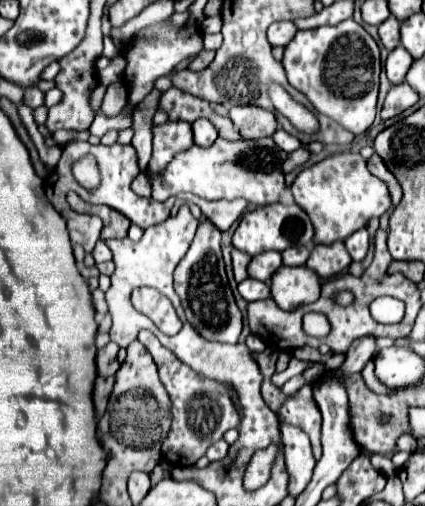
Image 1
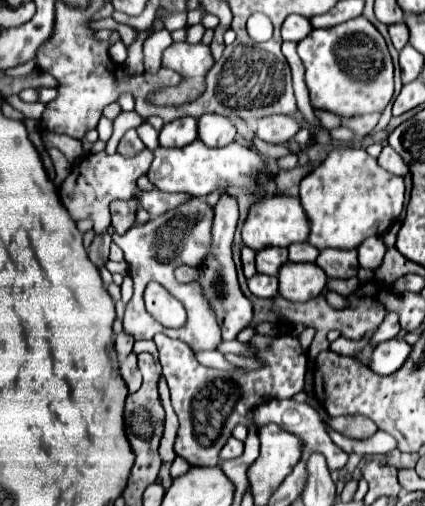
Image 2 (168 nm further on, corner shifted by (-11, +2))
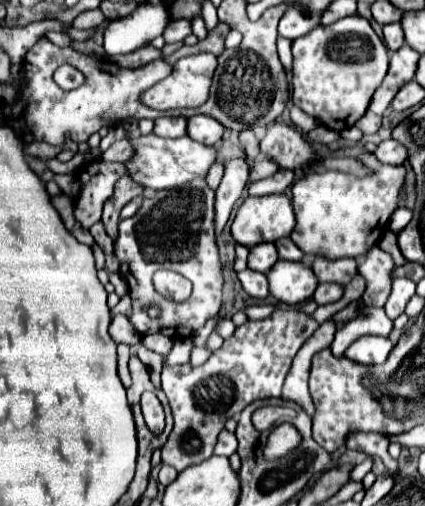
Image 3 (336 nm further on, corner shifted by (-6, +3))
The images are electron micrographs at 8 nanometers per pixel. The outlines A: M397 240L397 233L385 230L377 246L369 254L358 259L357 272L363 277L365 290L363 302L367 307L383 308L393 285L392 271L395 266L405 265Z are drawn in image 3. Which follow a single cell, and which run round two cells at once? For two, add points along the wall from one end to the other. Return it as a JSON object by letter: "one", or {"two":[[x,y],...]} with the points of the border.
{"A":{"two":[[377,247],[385,251],[395,265]]}}

